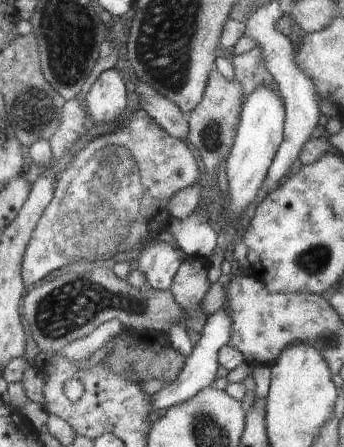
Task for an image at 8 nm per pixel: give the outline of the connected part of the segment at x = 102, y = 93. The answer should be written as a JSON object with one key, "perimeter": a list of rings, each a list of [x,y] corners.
{"perimeter":[[[116,70],[103,71],[85,96],[85,108],[92,124],[122,122],[122,112],[128,104],[126,86]]]}

